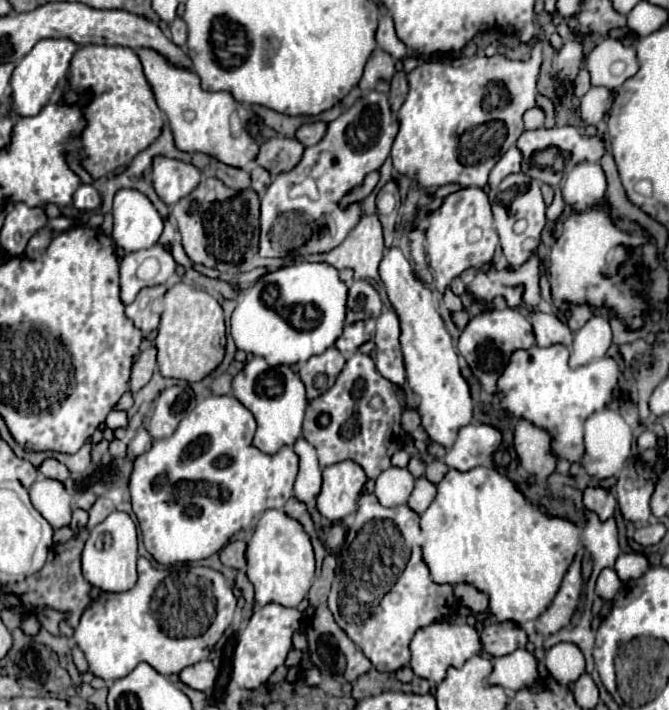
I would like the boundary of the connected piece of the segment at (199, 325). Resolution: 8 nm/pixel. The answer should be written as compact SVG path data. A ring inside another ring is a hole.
M177 284L165 294L165 308L157 328L157 364L165 378L201 382L225 358L225 322L223 308L205 290Z

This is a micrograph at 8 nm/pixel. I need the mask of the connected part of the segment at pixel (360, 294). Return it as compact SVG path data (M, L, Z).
M355 280L347 296L347 318L345 322L367 322L381 314L381 298L369 282Z

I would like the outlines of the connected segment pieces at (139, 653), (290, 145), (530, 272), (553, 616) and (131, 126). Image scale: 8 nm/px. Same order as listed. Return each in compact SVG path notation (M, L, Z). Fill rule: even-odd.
M139 558L137 572L139 580L131 590L119 594L101 594L87 606L79 626L75 628L73 638L85 652L85 658L89 660L89 670L105 682L127 676L139 662L151 664L163 676L179 674L183 668L205 660L221 636L211 630L211 634L205 632L203 636L195 638L169 638L149 610L153 592L157 584L163 582L165 572L155 570L147 558Z
M269 138L261 142L261 150L257 156L259 166L267 168L273 176L291 172L299 158L303 156L305 146L295 138Z
M533 254L517 270L503 270L503 282L507 286L523 286L523 304L537 308L539 296L539 256Z
M584 550L577 553L551 606L535 620L535 630L545 638L549 638L551 634L557 634L561 628L565 628L571 622L571 616L577 608L579 594L582 591L581 562L583 556Z
M95 44L79 48L71 58L67 92L73 96L73 100L69 98L69 106L79 104L83 118L87 120L77 142L83 150L81 166L95 180L101 180L129 164L133 156L147 148L161 132L165 114L159 110L153 90L143 74L139 56L131 48Z

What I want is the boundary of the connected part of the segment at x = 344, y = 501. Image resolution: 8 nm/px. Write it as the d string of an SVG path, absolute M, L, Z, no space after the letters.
M351 460L323 468L323 486L319 498L315 498L315 508L331 522L343 520L355 510L365 482L363 468Z

